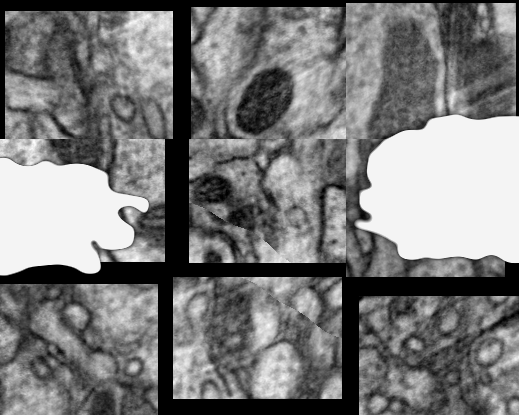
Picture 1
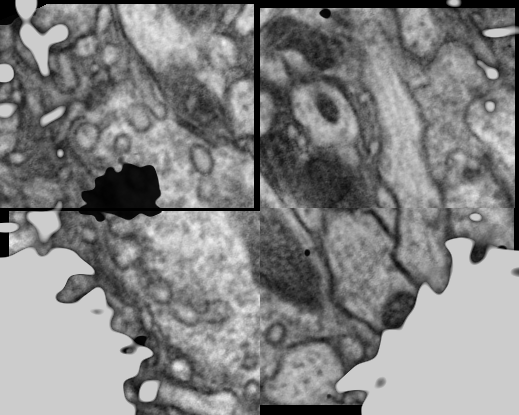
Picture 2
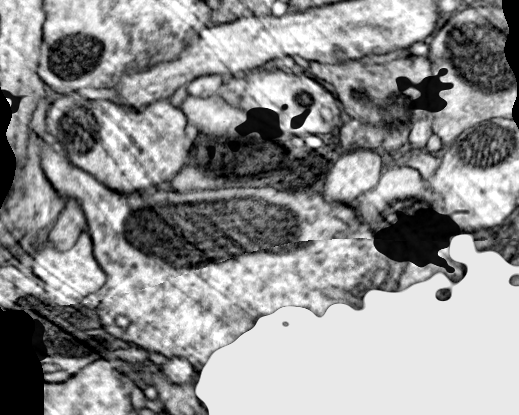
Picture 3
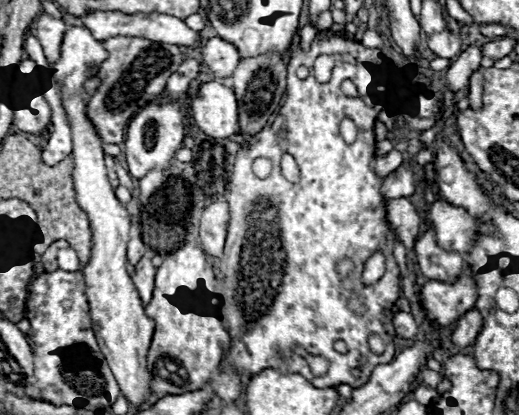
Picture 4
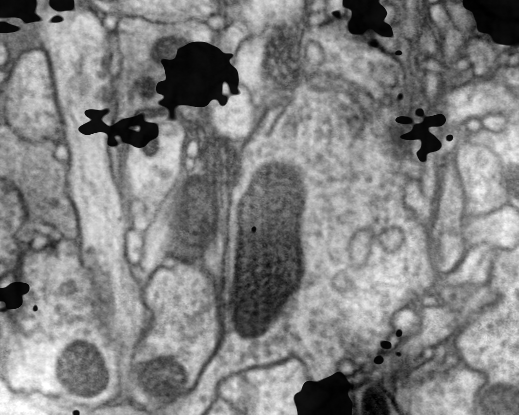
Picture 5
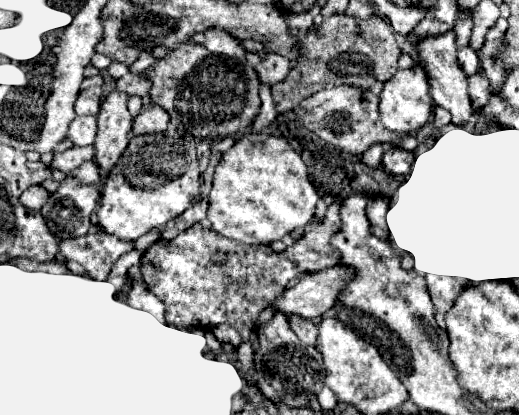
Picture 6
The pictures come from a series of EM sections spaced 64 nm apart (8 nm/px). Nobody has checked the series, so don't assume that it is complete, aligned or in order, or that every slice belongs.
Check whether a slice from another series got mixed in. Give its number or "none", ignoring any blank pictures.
6

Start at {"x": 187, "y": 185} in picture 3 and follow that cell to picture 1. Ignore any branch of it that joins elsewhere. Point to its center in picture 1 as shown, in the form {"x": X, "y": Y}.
{"x": 458, "y": 105}

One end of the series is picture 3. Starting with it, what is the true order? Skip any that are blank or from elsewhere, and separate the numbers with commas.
3, 5, 1, 2, 4

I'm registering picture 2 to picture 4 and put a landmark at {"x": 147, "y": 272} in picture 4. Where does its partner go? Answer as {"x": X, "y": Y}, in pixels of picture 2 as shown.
{"x": 383, "y": 209}

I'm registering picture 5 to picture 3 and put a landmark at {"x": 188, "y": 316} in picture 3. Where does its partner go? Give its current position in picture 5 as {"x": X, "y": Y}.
{"x": 352, "y": 302}

